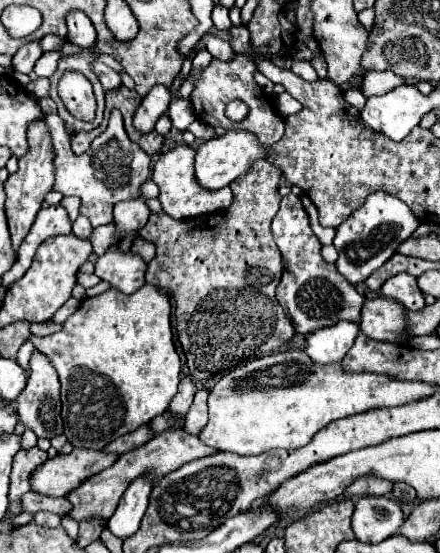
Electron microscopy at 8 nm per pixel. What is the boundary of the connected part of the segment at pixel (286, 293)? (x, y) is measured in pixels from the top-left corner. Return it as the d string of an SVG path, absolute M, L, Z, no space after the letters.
M294 193L282 197L280 211L272 219L272 235L284 261L284 271L276 289L276 299L286 309L286 315L296 327L296 333L310 335L312 331L326 329L330 325L336 325L338 321L358 323L364 297L354 289L354 285L346 281L346 277L340 277L336 265L330 265L322 259L322 243L318 241L318 237L314 237L314 231L308 223L308 215Z

